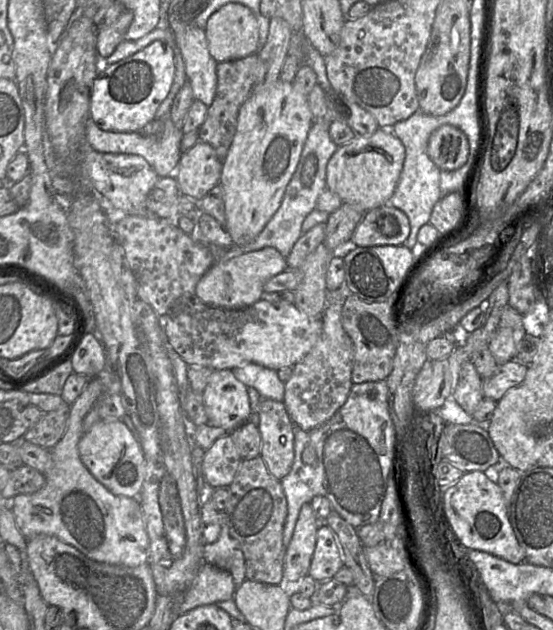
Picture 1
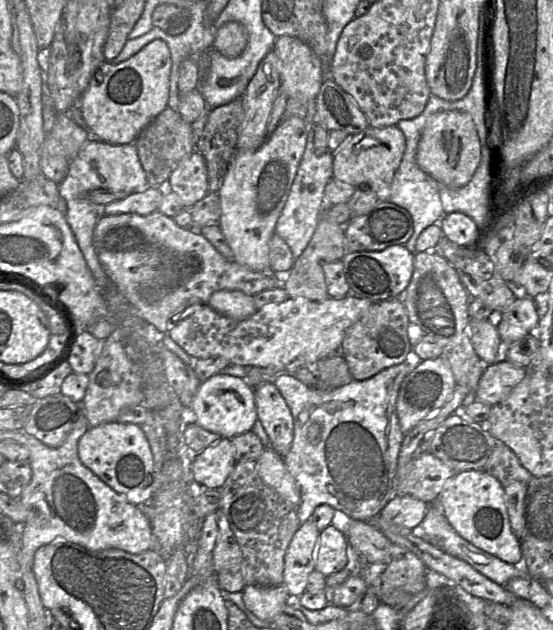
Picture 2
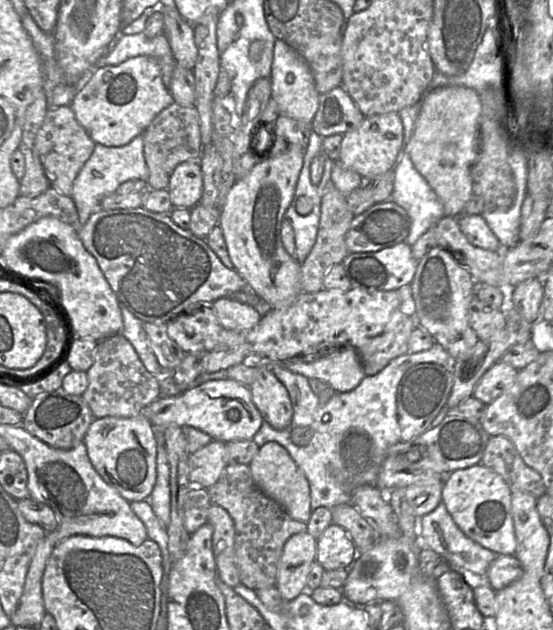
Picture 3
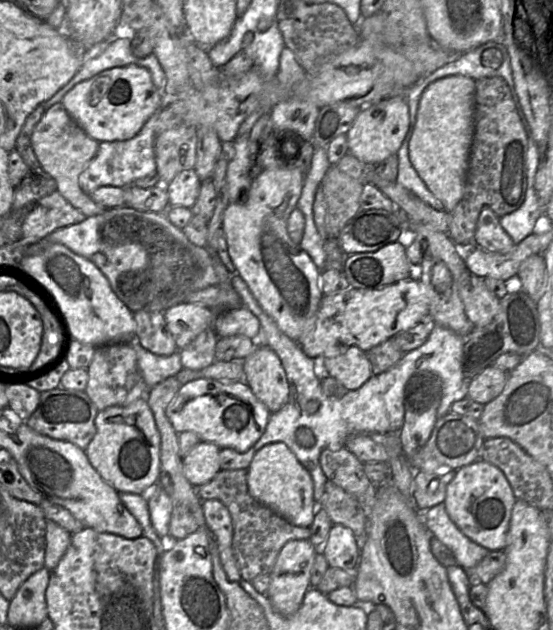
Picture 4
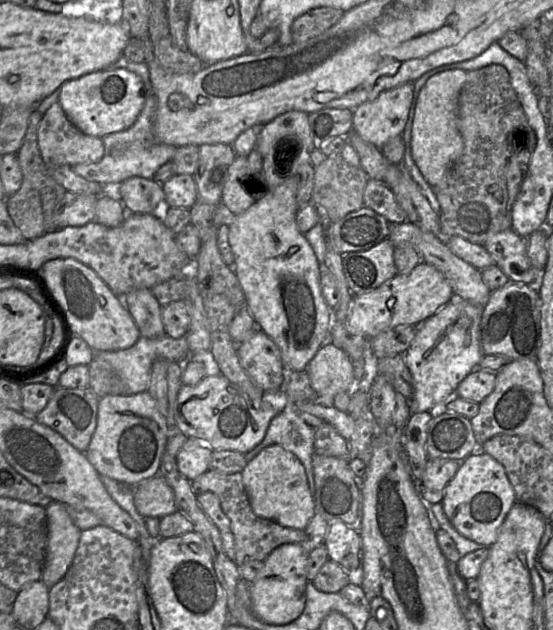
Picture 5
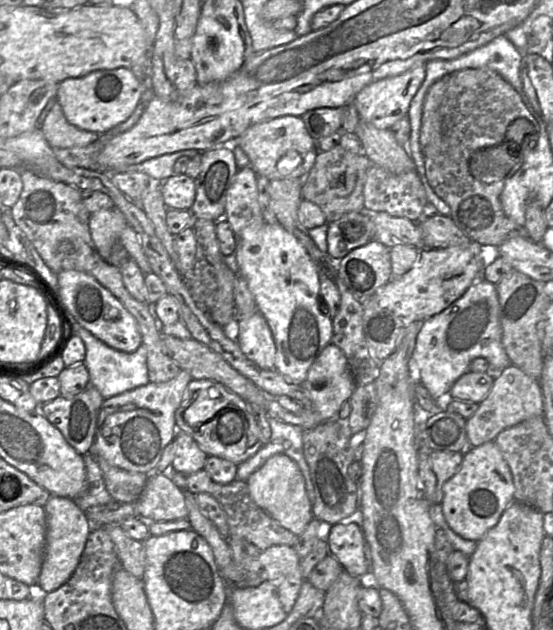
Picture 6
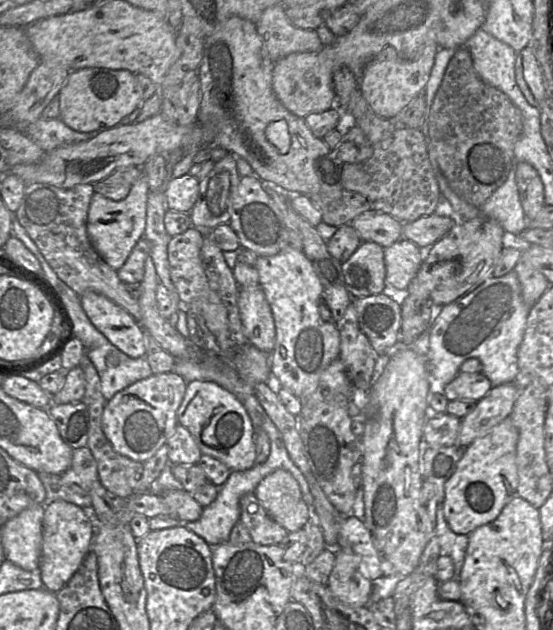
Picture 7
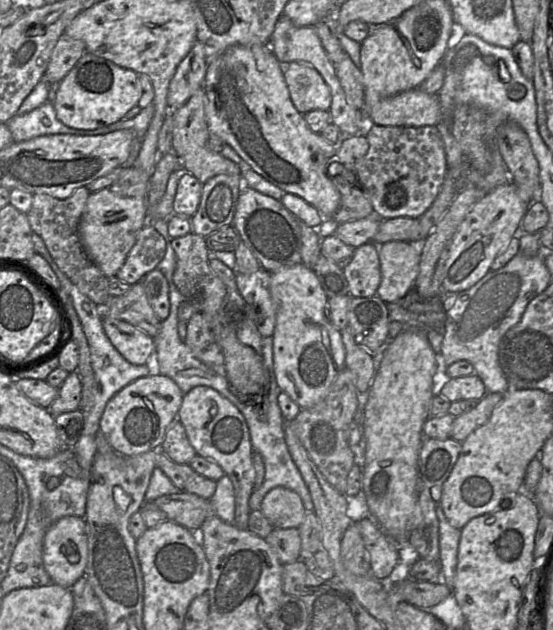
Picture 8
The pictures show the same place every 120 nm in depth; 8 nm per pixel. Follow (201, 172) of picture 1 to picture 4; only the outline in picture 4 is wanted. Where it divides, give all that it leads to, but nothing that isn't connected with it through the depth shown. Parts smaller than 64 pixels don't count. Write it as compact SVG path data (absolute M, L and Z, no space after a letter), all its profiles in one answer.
M195 169L179 172L171 182L163 184L170 206L192 208L199 196L201 183Z

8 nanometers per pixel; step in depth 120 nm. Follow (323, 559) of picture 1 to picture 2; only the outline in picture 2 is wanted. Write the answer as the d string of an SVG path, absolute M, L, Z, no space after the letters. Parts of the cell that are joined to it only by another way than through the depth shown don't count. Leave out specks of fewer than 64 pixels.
M329 525L320 531L314 569L325 577L342 570L348 563L347 545L345 534L335 526Z

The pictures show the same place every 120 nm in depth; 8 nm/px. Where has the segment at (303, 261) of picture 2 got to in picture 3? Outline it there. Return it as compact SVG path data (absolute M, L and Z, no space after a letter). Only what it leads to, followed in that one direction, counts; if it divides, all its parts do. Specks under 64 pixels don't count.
M331 183L325 192L321 203L320 223L316 242L300 268L300 292L315 293L324 289L324 277L328 270L341 264L350 253L345 243L345 236L354 215L351 212L346 195L337 190Z

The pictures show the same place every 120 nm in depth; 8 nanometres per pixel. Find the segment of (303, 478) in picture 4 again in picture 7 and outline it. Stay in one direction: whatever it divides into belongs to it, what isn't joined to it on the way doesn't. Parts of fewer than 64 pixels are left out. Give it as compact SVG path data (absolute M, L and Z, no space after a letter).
M287 470L268 474L254 494L268 515L289 533L303 529L312 521L314 507L305 503L298 482Z

